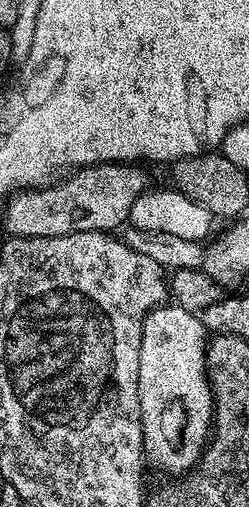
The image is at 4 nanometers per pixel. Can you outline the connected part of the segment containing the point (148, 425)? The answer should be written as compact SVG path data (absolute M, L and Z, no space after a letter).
M175 303L151 309L141 323L139 407L144 456L165 475L184 475L197 464L213 428L213 388L205 371L207 330Z

